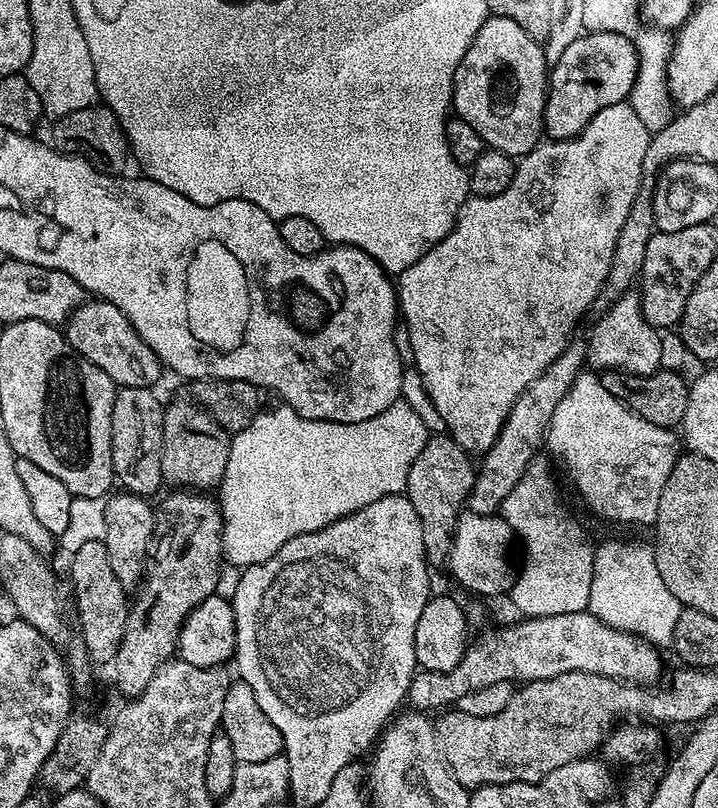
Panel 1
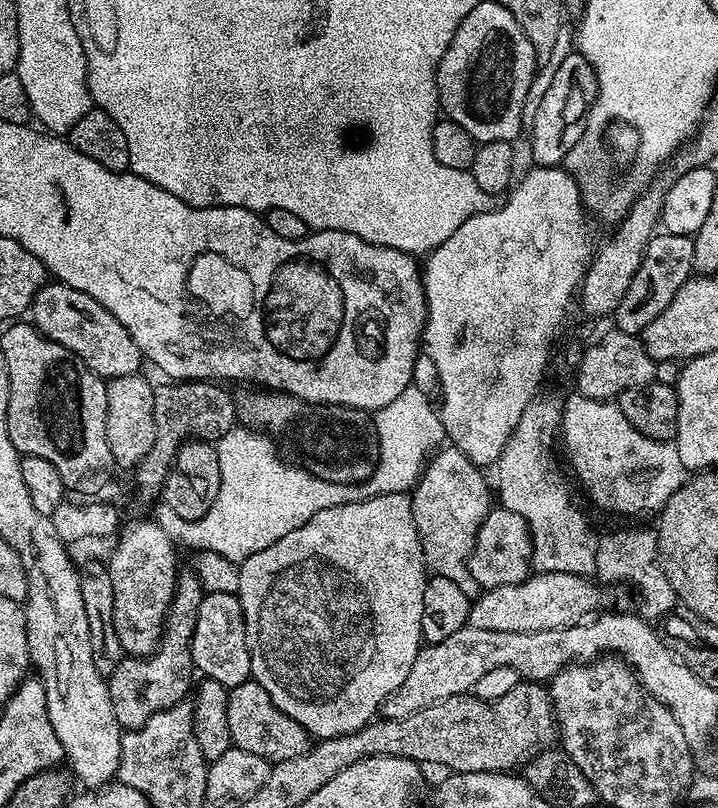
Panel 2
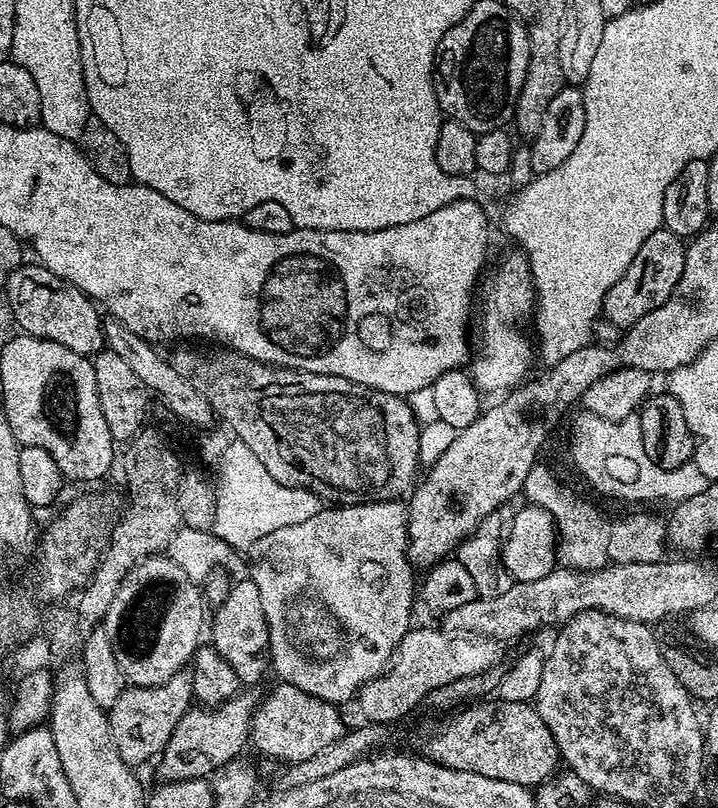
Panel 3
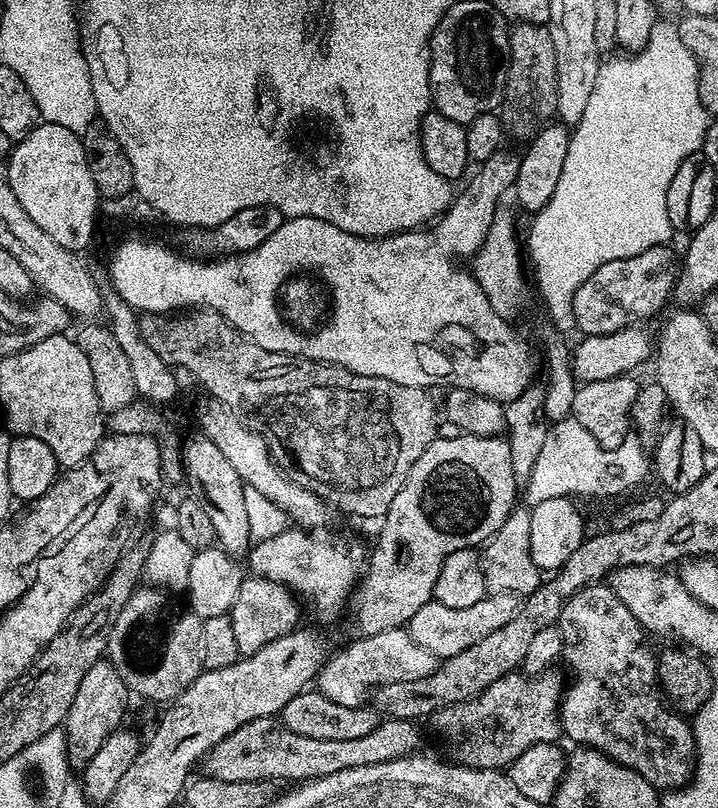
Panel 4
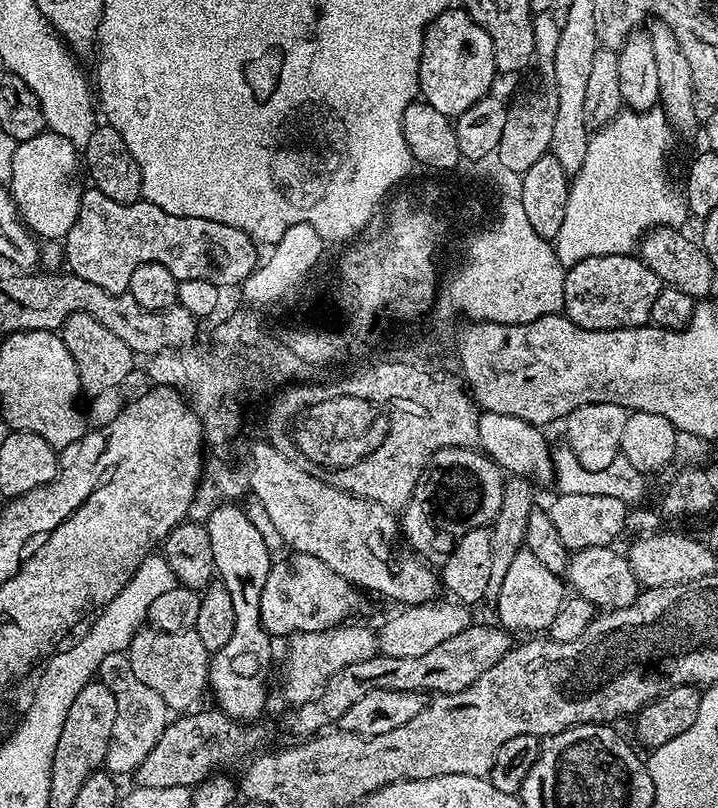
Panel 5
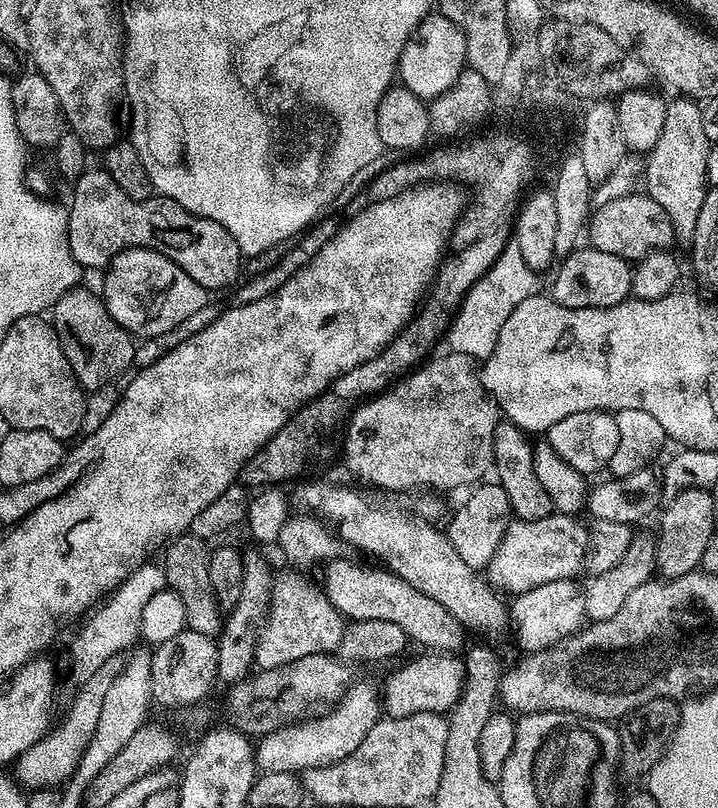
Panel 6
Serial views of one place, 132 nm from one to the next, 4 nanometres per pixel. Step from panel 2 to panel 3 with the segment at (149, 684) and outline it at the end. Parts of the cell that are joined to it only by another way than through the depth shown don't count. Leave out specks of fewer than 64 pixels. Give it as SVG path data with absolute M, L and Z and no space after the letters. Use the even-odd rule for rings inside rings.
M188 670L179 672L174 678L162 682L158 686L125 687L123 694L114 702L114 706L107 709L110 734L114 738L114 746L118 746L118 754L122 756L122 762L139 766L139 764L146 763L151 756L152 759L159 757L160 753L164 751L166 742L170 742L170 734L174 734L174 726L178 726L178 722L182 722L182 718L187 714L189 708L193 707L193 704L192 673Z

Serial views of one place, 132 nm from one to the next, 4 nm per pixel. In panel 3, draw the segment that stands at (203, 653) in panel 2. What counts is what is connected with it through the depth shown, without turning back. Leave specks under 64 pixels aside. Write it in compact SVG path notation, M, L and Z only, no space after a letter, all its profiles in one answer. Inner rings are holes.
M251 578L247 580L235 581L229 587L226 598L221 604L215 605L213 614L210 616L210 644L211 647L218 650L218 654L222 654L222 658L226 658L226 662L230 662L230 666L234 669L234 674L238 674L241 685L256 686L260 679L267 673L270 668L270 657L268 654L268 622L266 614L262 608L262 594L258 594L258 586L254 586Z

